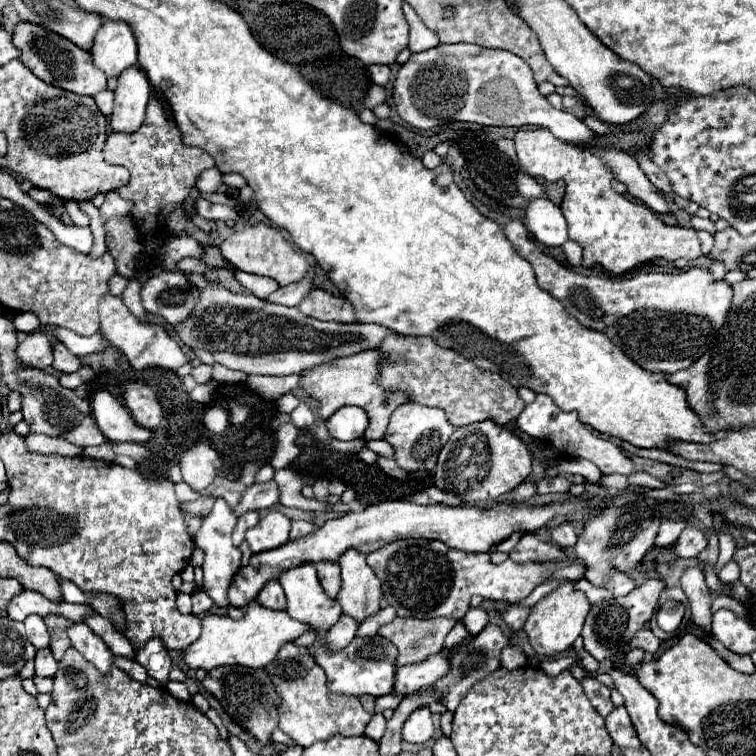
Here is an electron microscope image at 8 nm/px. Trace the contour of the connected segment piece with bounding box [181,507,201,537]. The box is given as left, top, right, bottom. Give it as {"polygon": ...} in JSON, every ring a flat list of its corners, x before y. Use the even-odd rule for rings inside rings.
{"polygon":[[181,507,181,515,183,515,183,521,185,521,185,527,189,531,189,535,193,537,197,533,197,529,201,527,201,517,199,515,187,515,187,511]]}

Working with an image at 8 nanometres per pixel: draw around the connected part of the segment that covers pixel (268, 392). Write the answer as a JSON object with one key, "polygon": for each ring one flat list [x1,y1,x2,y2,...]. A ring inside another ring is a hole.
{"polygon":[[253,375,247,379,247,385,265,399,279,399,283,393,299,387,299,375,289,377,259,377]]}

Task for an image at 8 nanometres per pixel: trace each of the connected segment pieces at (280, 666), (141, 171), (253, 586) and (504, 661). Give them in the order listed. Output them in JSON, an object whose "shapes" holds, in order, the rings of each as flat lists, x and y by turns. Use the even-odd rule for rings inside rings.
{"shapes":[[[287,643,277,653,277,659,273,659,273,663,269,663,265,669,285,681,293,681,293,679,305,677,313,665,315,665,315,659,307,647]],[[153,93,147,103,145,123,135,133,109,133,103,149,103,159,111,165,125,165,131,171,131,179,117,193,131,201,133,207,129,211,129,219,139,229,143,243,165,239,169,235,165,221,167,217,185,203,199,173,211,169,215,165,213,157,197,147,183,145,179,137,179,129,165,113,161,99],[155,223,155,225,153,225],[153,227,153,229,151,229]],[[593,497,587,505,581,505,577,501,565,501,565,503,549,503,541,507,527,507,523,503,509,505,505,501,493,501,489,507,447,507,447,505,417,505,409,501,387,501,367,507,361,513,345,513,343,517,329,519,323,527,319,527,315,533,305,535,295,541,287,541,283,547,263,551,251,557,247,567,241,567,237,575,233,577,233,583,229,585,229,603,235,607,245,607,249,601,257,597,261,587,277,579,279,571,301,565,301,563,319,563,319,561,337,561,339,555,347,549,357,549,361,553,371,553,387,543,399,541,399,539,439,539,445,545,461,551,489,551,493,545,501,543,515,531,531,533,539,527,555,527,569,519,589,519,593,517,609,499]],[[505,647,501,651,501,667,517,669,521,663,525,663,525,651,521,647]]]}

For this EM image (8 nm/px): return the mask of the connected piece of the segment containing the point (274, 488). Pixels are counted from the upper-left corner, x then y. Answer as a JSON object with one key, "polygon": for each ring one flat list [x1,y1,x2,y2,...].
{"polygon":[[275,481,255,483,245,493,241,503,233,509,235,515,243,515,251,509,269,509,279,503,279,485]]}

